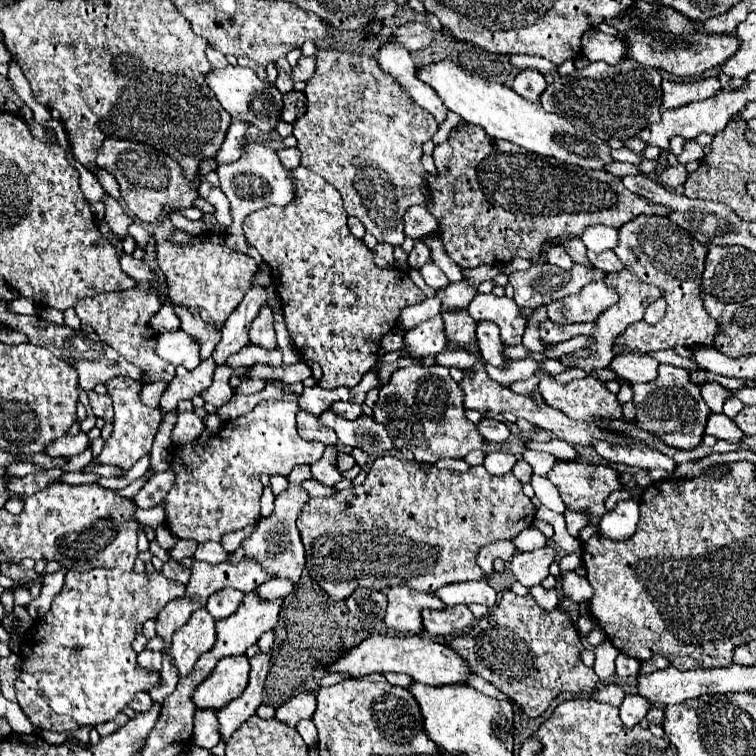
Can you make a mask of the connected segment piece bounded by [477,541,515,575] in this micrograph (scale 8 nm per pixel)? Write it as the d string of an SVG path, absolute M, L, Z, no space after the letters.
M495 541L495 543L489 543L485 545L479 555L477 555L477 563L479 567L491 575L495 569L493 569L493 561L495 559L503 559L503 561L509 561L511 557L515 555L515 545L513 541Z

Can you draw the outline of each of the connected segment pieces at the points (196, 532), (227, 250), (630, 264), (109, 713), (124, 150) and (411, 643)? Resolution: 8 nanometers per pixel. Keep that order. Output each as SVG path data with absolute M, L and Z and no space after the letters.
M373 367L363 375L363 381L355 389L331 389L325 391L321 387L307 387L303 395L297 401L261 401L251 413L237 417L233 421L227 421L216 435L209 439L209 443L201 445L199 441L187 443L187 445L177 445L173 449L173 461L171 461L171 471L175 473L175 483L169 489L169 495L163 499L163 509L165 509L165 521L167 527L171 529L173 535L179 539L193 539L197 543L205 541L221 541L225 533L239 531L245 525L255 523L259 515L259 497L263 491L261 485L261 475L289 475L293 467L303 465L303 463L317 463L323 455L323 445L317 441L303 441L297 433L295 427L295 415L301 411L299 405L313 405L313 413L319 415L327 409L331 409L333 403L337 401L349 401L363 405L367 399L367 393L371 389L379 389L379 369Z
M165 217L155 229L155 249L157 249L157 265L159 271L165 275L167 297L175 305L193 307L201 319L209 325L217 325L221 329L227 317L237 309L245 291L251 287L253 273L257 271L257 263L253 257L245 253L237 253L225 243L225 233L209 231L201 237L191 237L187 245L173 243L171 237L175 227L169 217Z
M643 215L635 217L635 221L629 221L619 229L619 243L615 247L615 253L625 269L629 269L641 281L659 287L667 301L667 313L663 321L650 325L642 320L628 326L615 339L617 349L623 349L625 353L645 355L673 347L715 347L719 323L705 311L701 299L707 255L705 245L701 245L685 229L679 229L679 225L669 221L669 217Z
M91 569L89 573L77 573L77 571L69 571L65 575L65 585L61 589L61 593L53 599L51 603L51 609L47 611L47 615L43 617L43 621L39 621L37 625L33 625L27 635L23 637L21 641L21 659L23 659L23 665L21 665L21 675L15 683L17 687L17 701L19 701L19 707L23 709L23 713L29 717L29 721L39 727L39 729L45 729L45 731L75 731L79 727L95 727L99 723L107 723L107 721L113 721L113 717L123 711L127 707L129 701L135 699L135 693L139 691L149 691L153 685L159 683L159 675L157 673L151 673L147 669L141 669L137 665L137 655L135 651L131 649L131 643L135 639L135 625L141 625L149 619L155 619L159 615L159 611L173 599L179 599L185 595L185 585L183 583L177 583L177 581L171 581L167 577L163 577L161 573L135 573L135 571L119 571L119 569Z
M105 139L97 153L97 165L111 173L121 189L121 199L127 209L139 221L155 221L163 213L163 205L171 205L175 209L189 207L197 199L197 189L201 185L201 175L189 181L181 169L181 165L163 151L157 151L151 145L127 139Z
M371 635L347 653L343 653L335 663L325 667L325 673L343 673L349 677L365 677L369 673L405 673L413 681L425 683L425 685L449 685L449 683L465 683L465 675L469 673L467 663L453 653L447 645L421 637L421 635L401 635L401 637L389 637L389 635Z

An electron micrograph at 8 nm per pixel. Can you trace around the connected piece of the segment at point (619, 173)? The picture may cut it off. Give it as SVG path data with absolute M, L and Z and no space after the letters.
M613 162L605 166L605 170L616 177L624 177L625 175L639 175L639 170L636 165L629 163Z

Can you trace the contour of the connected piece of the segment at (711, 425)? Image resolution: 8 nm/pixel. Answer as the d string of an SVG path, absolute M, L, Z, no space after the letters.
M721 413L721 415L709 415L705 433L707 433L707 435L713 435L713 437L717 437L717 439L731 441L731 443L737 443L737 441L741 441L741 437L743 437L743 431L735 425L735 421L729 419L729 417L725 417L723 413Z

